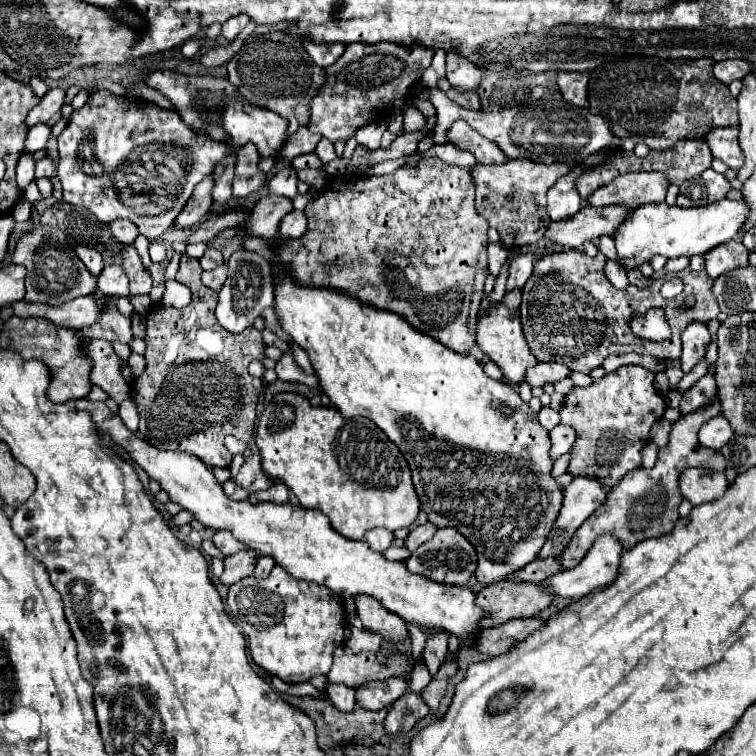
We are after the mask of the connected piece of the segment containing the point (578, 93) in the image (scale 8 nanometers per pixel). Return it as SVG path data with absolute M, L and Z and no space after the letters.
M560 71L556 81L562 91L564 101L578 105L578 107L586 107L586 85L588 85L586 71L578 71L578 73L562 73Z

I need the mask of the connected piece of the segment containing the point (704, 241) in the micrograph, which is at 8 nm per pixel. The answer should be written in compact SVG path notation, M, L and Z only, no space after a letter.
M720 199L706 207L692 207L682 209L678 205L666 205L662 203L650 203L638 207L624 225L616 229L616 249L620 257L620 265L624 269L634 269L636 265L642 265L644 261L650 261L652 255L664 255L668 259L672 257L692 257L692 255L704 255L712 247L720 243L728 243L738 237L742 227L746 225L750 207L746 207L744 199L732 201L732 199Z

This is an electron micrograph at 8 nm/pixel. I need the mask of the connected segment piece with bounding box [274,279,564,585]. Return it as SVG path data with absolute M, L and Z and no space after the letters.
M276 279L274 307L276 307L278 319L282 323L282 329L286 329L286 333L290 333L290 337L302 349L308 351L312 367L320 379L320 387L330 397L332 405L336 405L338 411L346 419L360 415L360 417L374 421L388 435L388 439L398 445L398 449L402 451L402 455L406 457L406 461L412 469L412 483L414 483L420 507L428 515L428 521L434 523L436 527L454 527L474 545L474 549L478 553L478 567L476 567L478 583L490 585L490 583L502 581L506 575L518 571L520 567L524 567L526 563L530 563L538 555L538 551L542 549L542 543L546 541L546 535L550 533L550 527L554 525L554 519L558 517L558 511L562 507L562 491L564 489L552 477L554 461L550 459L550 435L538 423L536 413L532 413L528 409L528 405L522 403L522 399L514 387L510 387L504 381L488 377L484 373L484 365L474 355L468 355L468 353L462 355L462 353L456 353L452 349L446 349L442 343L430 339L424 333L410 327L400 315L394 315L390 311L378 311L374 307L364 307L362 303L352 299L350 295L336 291L336 289L316 289L316 287L296 285L292 279L286 279L286 281Z

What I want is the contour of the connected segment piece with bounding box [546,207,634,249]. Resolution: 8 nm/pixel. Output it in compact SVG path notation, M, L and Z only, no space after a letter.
M582 207L578 215L550 223L546 237L554 243L578 249L584 241L598 243L604 235L614 235L614 227L630 215L630 207Z

